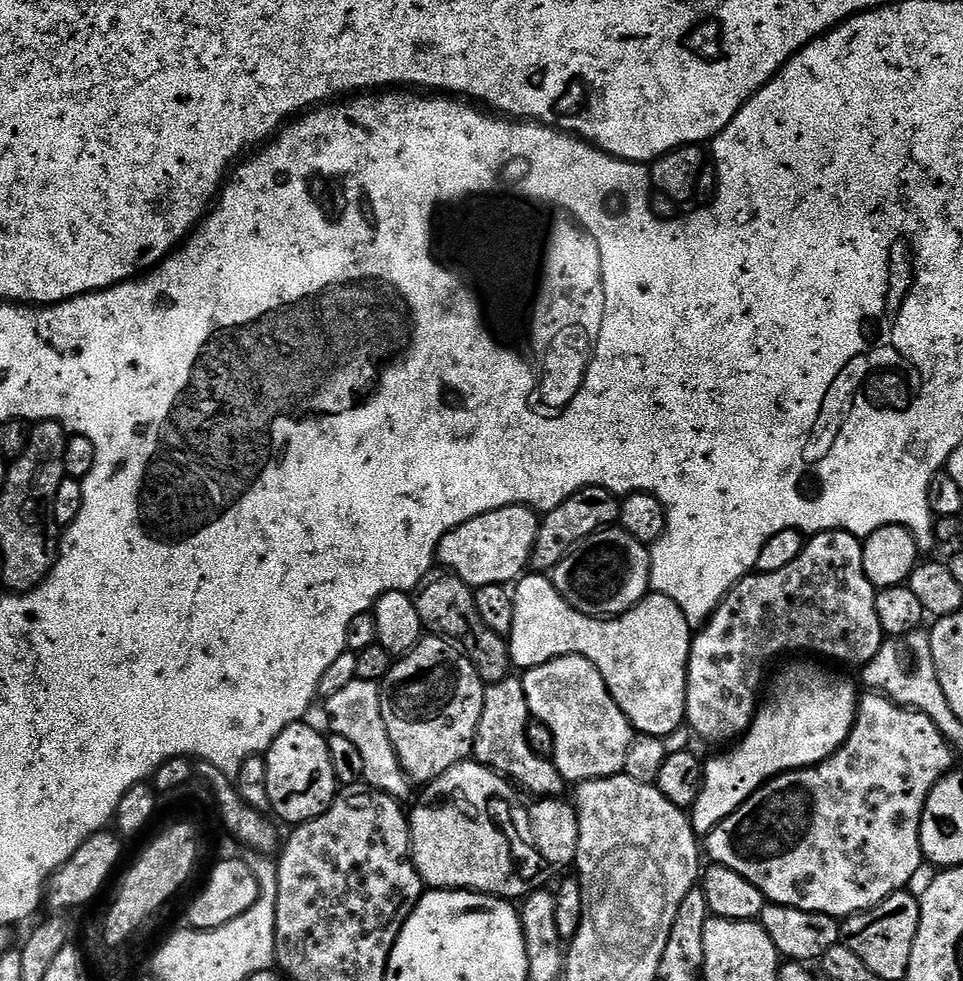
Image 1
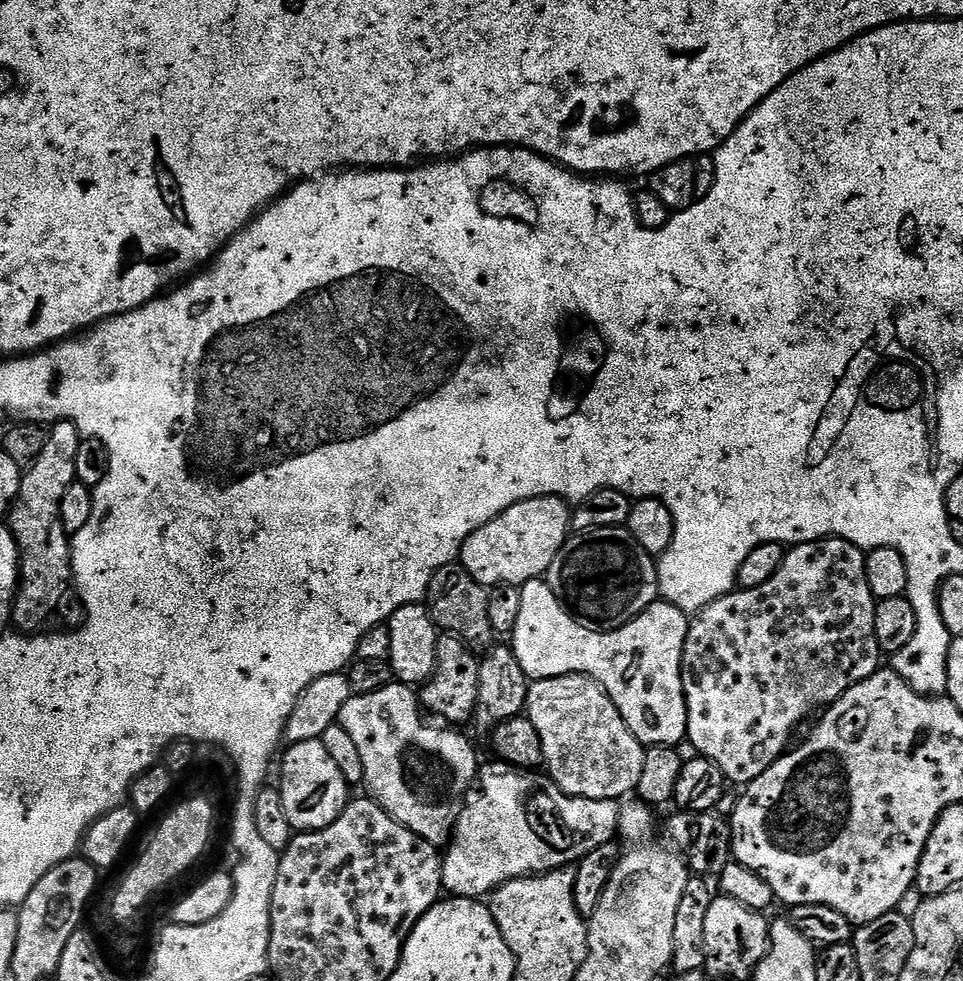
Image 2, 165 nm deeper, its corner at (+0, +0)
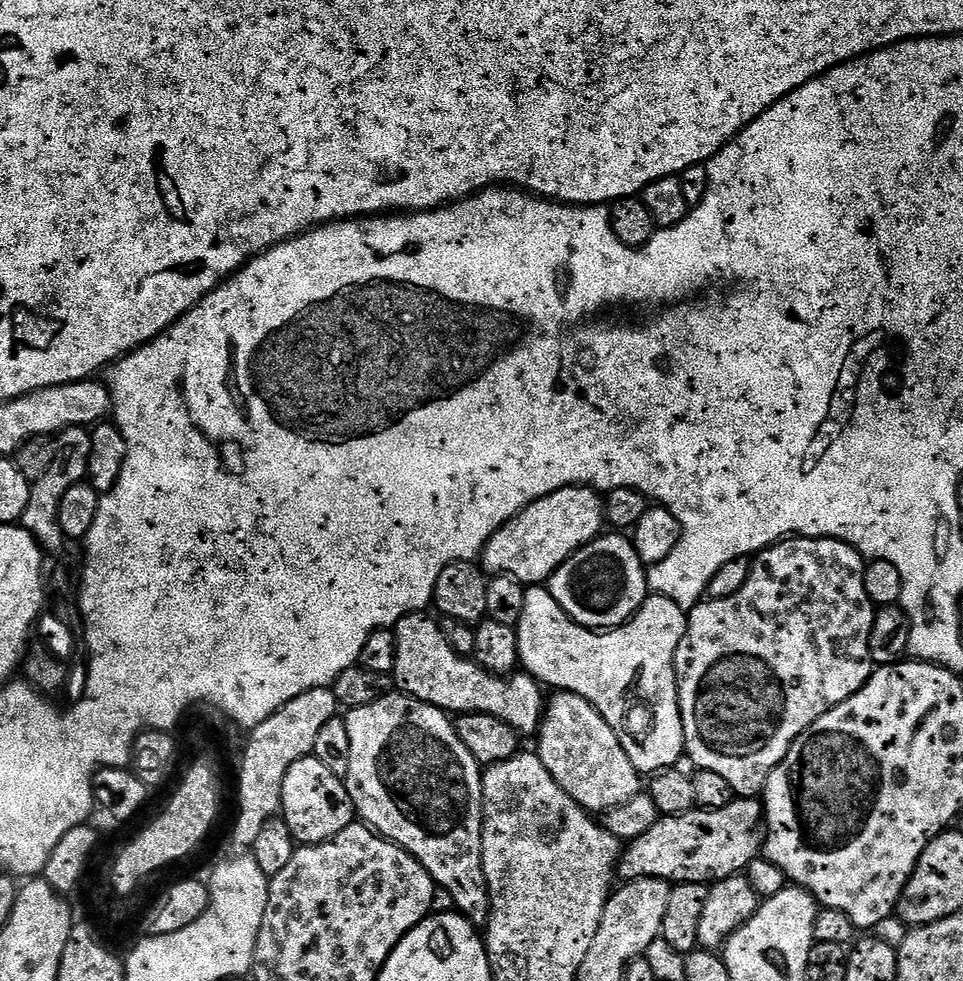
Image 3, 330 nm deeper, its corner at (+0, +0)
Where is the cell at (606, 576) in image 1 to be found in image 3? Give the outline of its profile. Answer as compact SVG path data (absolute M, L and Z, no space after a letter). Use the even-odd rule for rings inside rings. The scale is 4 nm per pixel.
M601 534L591 540L585 548L579 548L566 563L558 566L558 570L546 582L550 595L556 599L558 606L571 620L581 624L583 628L593 630L611 630L620 627L644 605L650 593L648 591L648 574L646 566L638 558L638 550L631 539L624 534Z

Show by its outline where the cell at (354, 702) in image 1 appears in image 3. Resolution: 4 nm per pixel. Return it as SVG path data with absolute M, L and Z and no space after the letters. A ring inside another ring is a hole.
M389 694L378 698L378 702L370 702L370 706L347 709L344 721L346 722L346 730L350 734L350 770L346 777L346 783L352 804L356 808L357 817L369 828L373 828L375 832L386 837L387 840L393 840L398 847L406 849L432 875L437 889L444 891L445 888L448 891L449 898L456 903L453 904L455 911L467 916L473 922L487 921L490 915L490 905L488 903L488 883L482 866L482 830L484 829L484 791L480 781L482 766L474 758L474 754L470 754L470 750L466 750L462 738L458 738L453 717L442 711L441 708L435 708L421 700L415 700L413 696Z

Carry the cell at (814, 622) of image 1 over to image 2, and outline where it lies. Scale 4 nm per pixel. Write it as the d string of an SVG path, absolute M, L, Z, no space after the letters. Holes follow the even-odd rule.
M835 538L811 540L809 544L789 547L784 553L782 566L778 566L770 582L762 582L762 586L753 588L740 588L729 592L726 596L719 596L714 602L705 606L701 612L691 617L680 667L684 697L688 707L686 738L694 745L699 755L717 764L731 783L733 780L734 783L740 784L739 786L746 786L751 780L757 780L778 757L784 755L789 747L788 738L792 730L815 708L827 709L829 704L833 704L842 694L846 694L846 690L870 678L881 667L882 653L878 646L878 638L874 634L874 614L878 601L868 585L864 558L865 553L858 546Z

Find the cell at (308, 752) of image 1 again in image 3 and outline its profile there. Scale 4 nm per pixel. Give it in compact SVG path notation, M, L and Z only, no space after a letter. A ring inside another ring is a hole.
M314 755L304 756L290 770L286 770L286 782L282 782L280 799L282 819L288 823L297 845L321 844L334 834L342 834L346 826L357 819L356 808L348 793L348 785L331 770L326 770Z

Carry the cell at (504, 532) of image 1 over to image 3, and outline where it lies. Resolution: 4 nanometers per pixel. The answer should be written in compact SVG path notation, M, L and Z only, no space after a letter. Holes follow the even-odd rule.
M573 486L527 504L510 522L503 524L486 542L482 567L492 576L513 576L525 586L547 582L568 559L595 540L606 528L606 500L595 488Z

